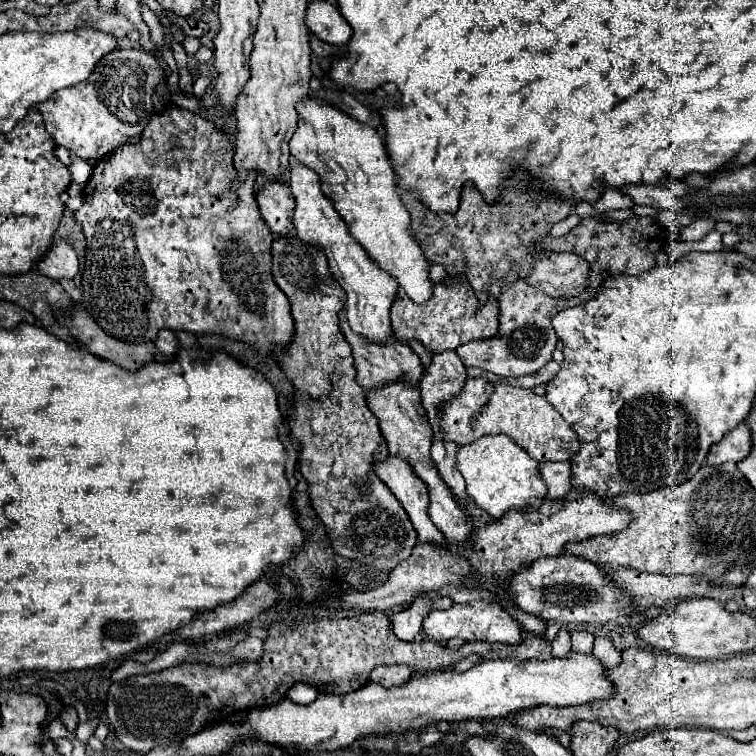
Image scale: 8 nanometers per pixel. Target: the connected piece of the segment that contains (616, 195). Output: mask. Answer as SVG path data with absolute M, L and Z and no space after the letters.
M605 189L603 197L599 201L595 201L593 207L599 213L607 213L607 211L617 211L617 209L631 209L633 201L621 189Z

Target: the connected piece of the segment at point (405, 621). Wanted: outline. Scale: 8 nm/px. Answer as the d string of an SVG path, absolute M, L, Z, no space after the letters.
M441 597L439 601L431 599L417 599L409 609L403 609L391 617L393 631L401 641L413 641L415 635L421 631L421 621L433 609L449 609L453 601L449 597Z

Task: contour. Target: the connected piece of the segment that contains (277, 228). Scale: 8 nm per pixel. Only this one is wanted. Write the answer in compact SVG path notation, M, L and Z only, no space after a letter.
M281 181L263 183L257 191L259 211L263 221L275 235L289 235L293 229L293 209L295 199L289 187Z

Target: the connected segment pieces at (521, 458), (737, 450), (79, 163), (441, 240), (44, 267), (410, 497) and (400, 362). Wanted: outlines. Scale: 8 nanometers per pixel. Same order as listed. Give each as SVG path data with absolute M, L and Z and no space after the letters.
M485 435L457 451L457 469L467 483L467 495L489 515L501 519L507 511L539 509L545 499L545 485L537 473L539 463L519 449L507 435Z
M741 423L739 427L735 427L735 431L727 433L727 437L723 437L723 441L719 445L713 445L709 455L707 455L707 463L709 465L721 465L727 461L741 461L751 453L751 429Z
M73 159L69 165L69 171L71 171L71 181L79 183L79 185L85 185L91 177L91 167L83 159Z
M517 171L515 179L505 181L501 199L495 205L487 205L473 189L471 183L463 187L461 203L457 213L433 213L415 197L403 195L403 203L411 213L413 233L431 263L439 263L451 277L465 275L475 295L479 307L489 299L491 283L507 277L511 269L519 271L519 279L527 281L535 289L547 293L555 299L569 299L585 291L589 279L589 263L575 253L552 251L531 251L531 245L545 239L551 227L563 221L571 213L571 203L559 197L547 197L531 189L533 177L525 171Z
M57 241L45 259L37 263L37 271L53 281L73 279L79 271L79 261L73 247L67 241Z
M389 457L385 463L375 465L377 477L389 487L389 491L401 501L407 511L411 523L419 533L419 543L431 543L437 547L445 547L447 541L443 533L433 525L427 515L429 493L423 481L415 477L413 469L401 457Z
M341 309L339 313L339 325L341 325L341 331L345 335L345 339L349 341L351 349L353 349L353 359L355 359L355 369L357 369L357 381L363 389L377 389L377 387L383 387L385 383L395 383L395 381L407 381L407 383L413 383L413 385L419 385L419 379L423 377L423 367L421 367L421 361L417 357L417 353L407 345L407 343L401 343L401 341L385 341L385 343L373 343L373 341L367 341L367 337L363 335L357 335L349 323L347 323L347 317L345 317L345 309Z

